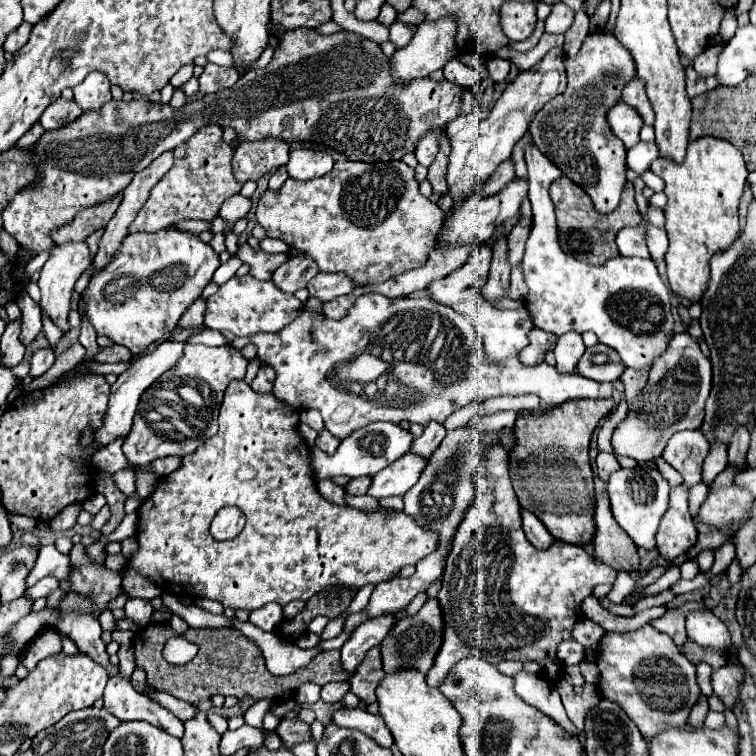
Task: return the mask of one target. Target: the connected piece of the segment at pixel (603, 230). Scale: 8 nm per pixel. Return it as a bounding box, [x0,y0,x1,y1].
[550,176,640,264]

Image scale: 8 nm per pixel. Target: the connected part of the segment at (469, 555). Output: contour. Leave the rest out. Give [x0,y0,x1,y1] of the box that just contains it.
[426,446,618,686]

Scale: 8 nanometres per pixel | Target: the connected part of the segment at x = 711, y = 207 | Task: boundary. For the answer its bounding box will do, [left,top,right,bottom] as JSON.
[650,136,748,302]

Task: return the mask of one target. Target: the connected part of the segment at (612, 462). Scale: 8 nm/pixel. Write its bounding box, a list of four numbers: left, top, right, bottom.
[596,450,620,482]

